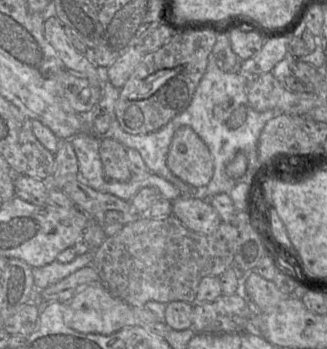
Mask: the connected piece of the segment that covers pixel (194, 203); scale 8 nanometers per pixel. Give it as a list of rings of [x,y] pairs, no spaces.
[[[181,195],[172,202],[172,215],[189,230],[203,235],[214,233],[222,220],[208,200]]]

